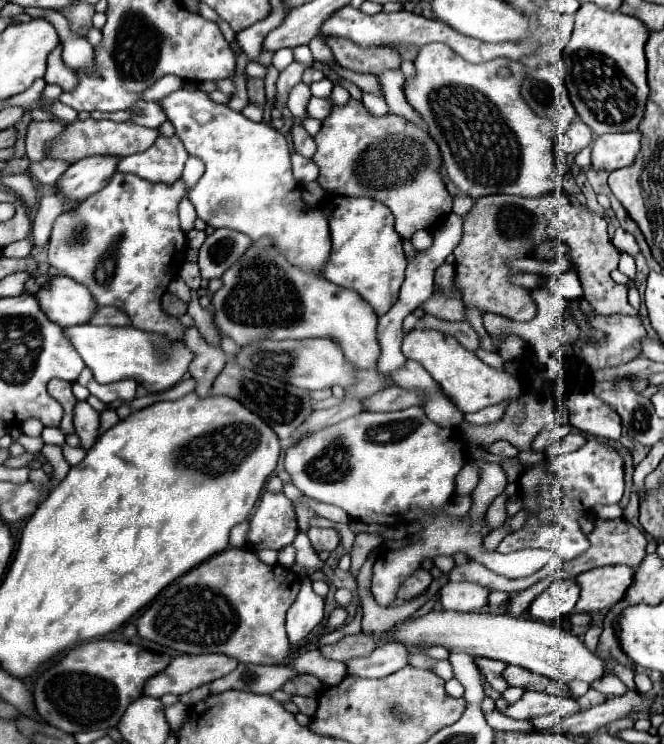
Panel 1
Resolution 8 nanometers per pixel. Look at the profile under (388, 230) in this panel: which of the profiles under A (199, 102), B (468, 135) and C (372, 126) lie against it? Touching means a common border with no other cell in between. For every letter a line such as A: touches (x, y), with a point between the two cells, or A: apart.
A: touches (329, 237)
B: apart
C: touches (378, 202)

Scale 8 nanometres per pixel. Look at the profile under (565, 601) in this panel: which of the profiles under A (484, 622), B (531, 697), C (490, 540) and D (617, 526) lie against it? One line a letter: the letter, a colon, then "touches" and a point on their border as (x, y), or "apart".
A: touches (540, 620)
B: apart
C: apart
D: touches (565, 577)

